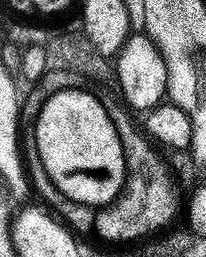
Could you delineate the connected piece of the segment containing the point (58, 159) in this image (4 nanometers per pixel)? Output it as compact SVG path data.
M76 90L55 94L43 106L42 113L35 125L37 131L37 152L41 155L44 174L67 198L77 206L90 204L93 210L100 210L112 204L125 188L125 151L117 128L109 117L108 107L102 105L86 90Z

